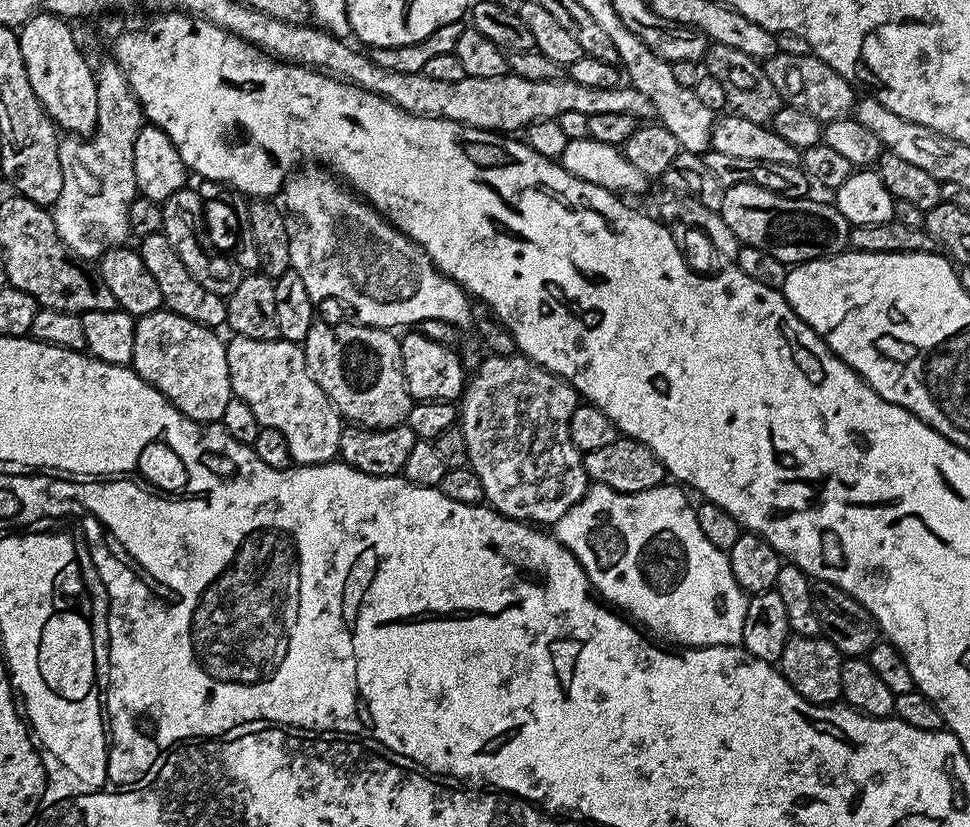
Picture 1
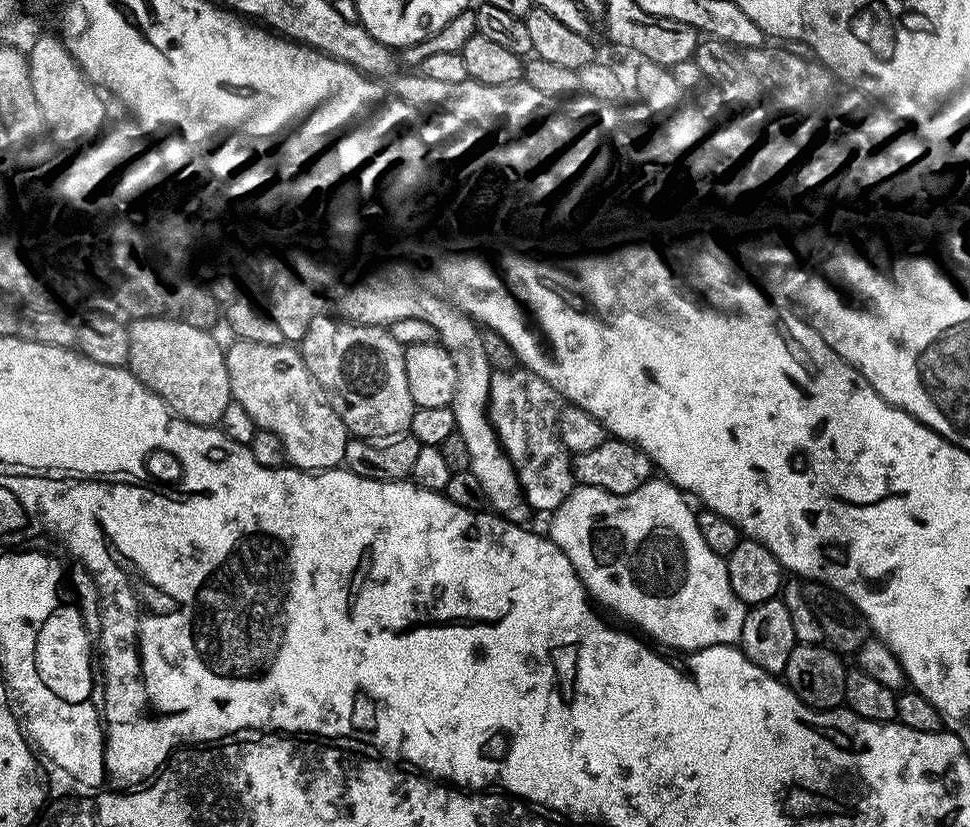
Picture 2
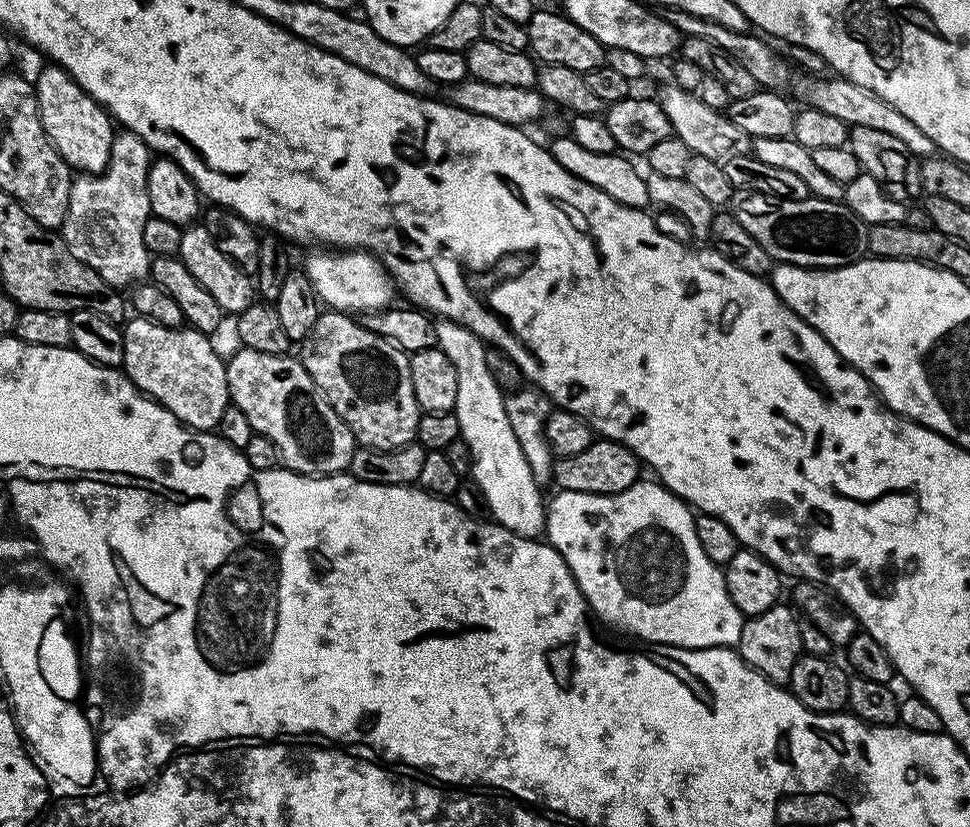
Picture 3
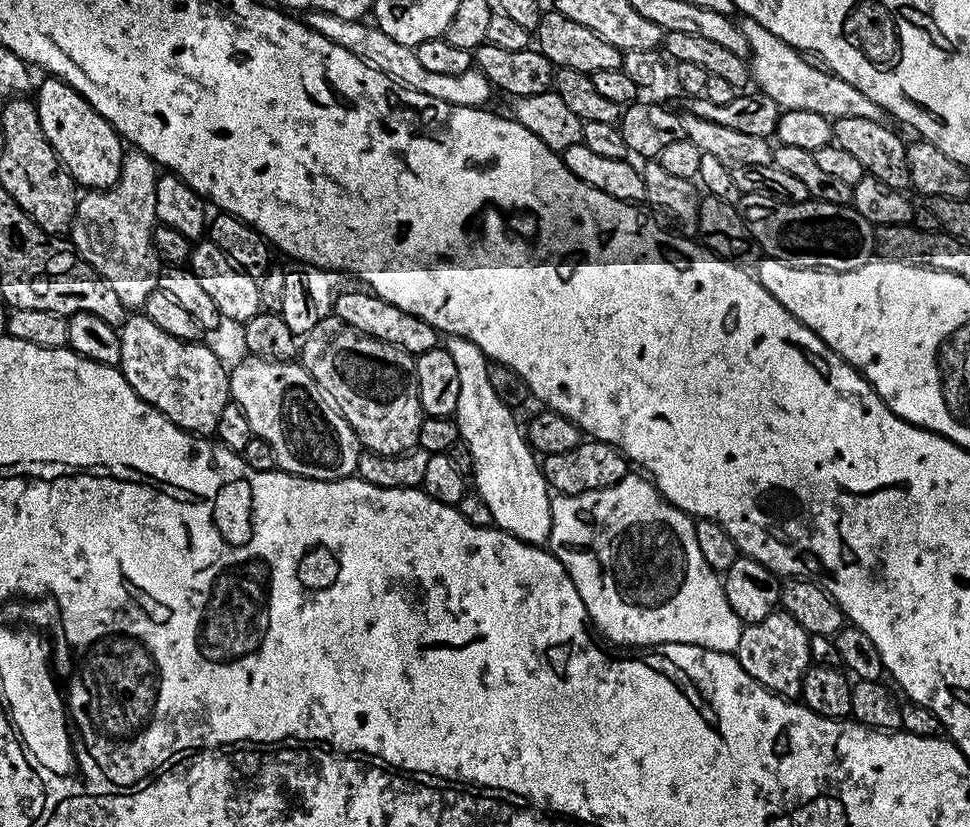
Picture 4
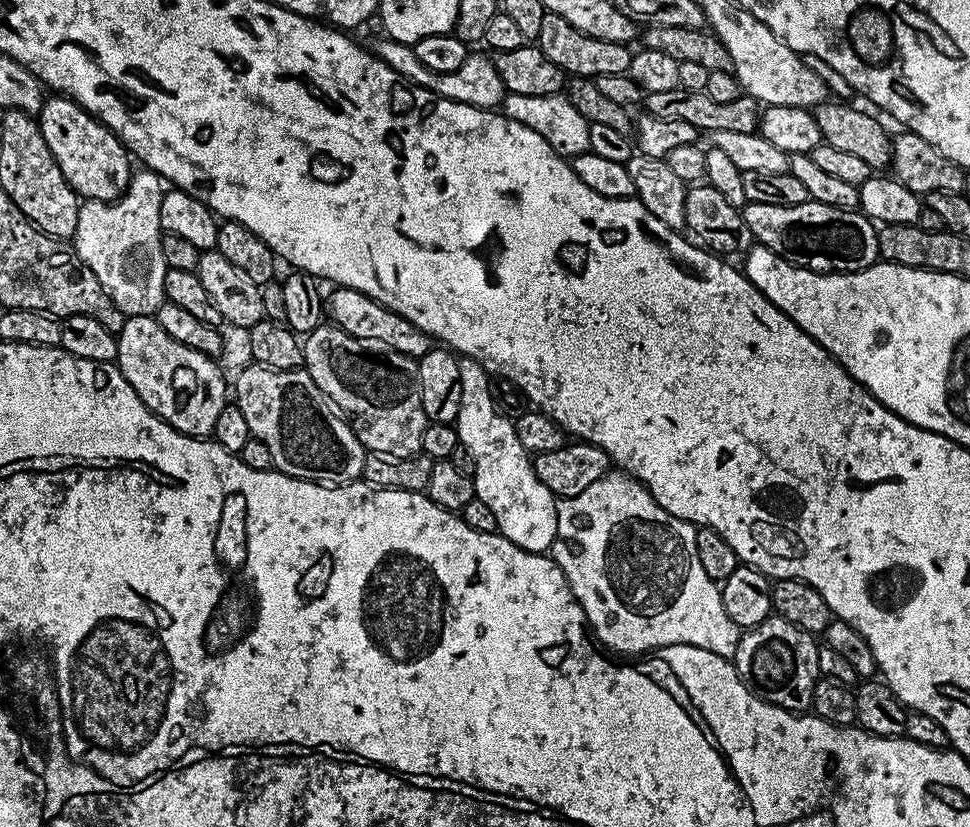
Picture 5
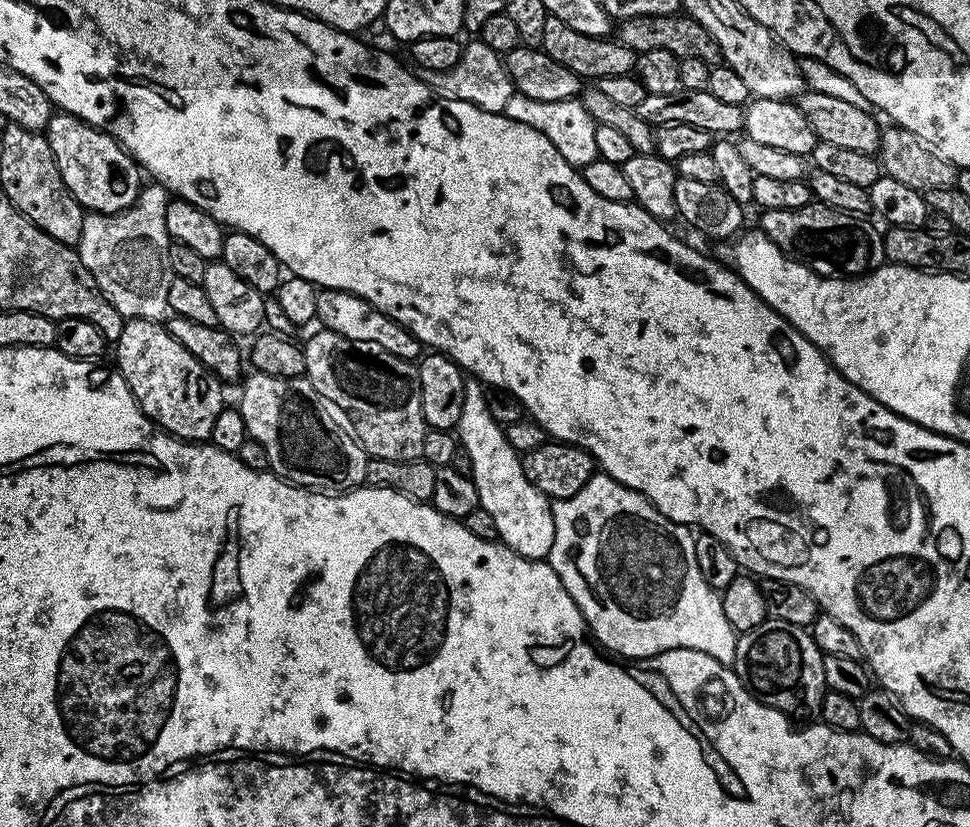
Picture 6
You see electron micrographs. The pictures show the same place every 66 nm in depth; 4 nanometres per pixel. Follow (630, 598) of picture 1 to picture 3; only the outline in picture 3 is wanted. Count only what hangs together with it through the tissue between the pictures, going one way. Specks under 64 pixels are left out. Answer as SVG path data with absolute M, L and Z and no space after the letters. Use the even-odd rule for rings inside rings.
M641 478L634 486L630 486L630 490L622 490L618 494L578 494L577 492L557 491L555 495L556 497L553 500L549 499L546 504L547 543L556 548L558 554L562 554L570 574L578 582L584 601L601 621L604 619L606 623L629 632L629 634L624 633L629 637L650 644L669 644L675 648L732 648L739 645L746 617L734 606L734 602L730 602L730 594L726 590L721 565L710 562L710 558L706 558L706 550L702 550L698 542L693 509L676 497L672 491L655 479Z

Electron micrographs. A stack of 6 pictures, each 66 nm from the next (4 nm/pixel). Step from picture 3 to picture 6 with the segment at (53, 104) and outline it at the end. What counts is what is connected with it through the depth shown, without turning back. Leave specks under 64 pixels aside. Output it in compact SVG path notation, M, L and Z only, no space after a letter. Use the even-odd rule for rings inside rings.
M57 111L50 118L46 135L50 150L54 150L54 162L58 162L62 182L66 182L70 194L74 194L76 201L88 212L118 214L138 198L142 169L109 132L68 112Z

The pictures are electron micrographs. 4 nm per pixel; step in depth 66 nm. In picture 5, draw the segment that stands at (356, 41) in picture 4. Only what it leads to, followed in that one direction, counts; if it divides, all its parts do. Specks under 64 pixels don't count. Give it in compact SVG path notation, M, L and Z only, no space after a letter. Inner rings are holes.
M391 38L383 39L377 42L376 48L374 47L375 55L379 56L382 62L386 62L386 66L394 69L404 80L409 80L412 84L418 85L419 88L430 90L437 96L444 96L448 100L469 104L475 108L496 110L501 107L506 93L502 78L498 78L498 72L492 62L491 55L483 56L482 53L473 51L466 58L466 62L462 62L462 66L458 66L458 70L435 72L422 66L422 62L418 62L411 44L400 44Z

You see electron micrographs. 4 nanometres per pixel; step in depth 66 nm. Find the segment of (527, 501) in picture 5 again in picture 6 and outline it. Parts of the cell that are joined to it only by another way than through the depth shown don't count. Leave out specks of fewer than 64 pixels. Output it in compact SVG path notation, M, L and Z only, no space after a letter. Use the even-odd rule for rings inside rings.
M475 378L464 385L464 405L458 425L459 447L470 454L471 477L474 486L478 486L480 507L494 518L499 539L528 560L544 560L554 542L552 504L532 485L530 478L526 478L521 453L506 442L502 425L490 414L485 391L485 385Z

